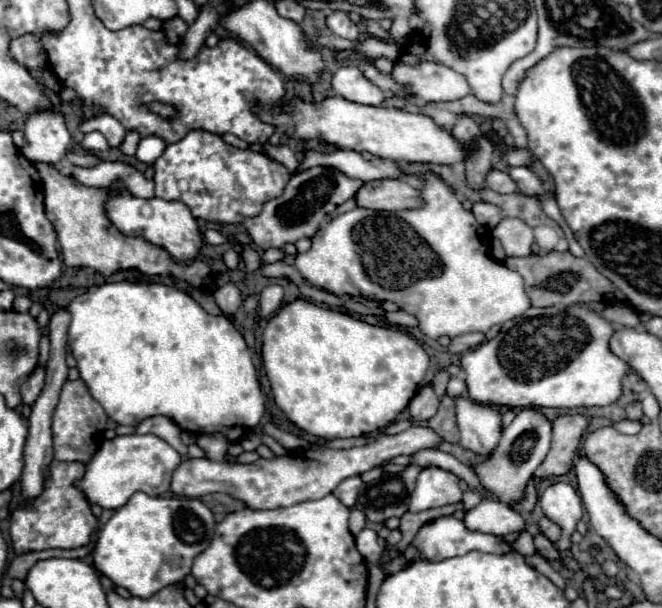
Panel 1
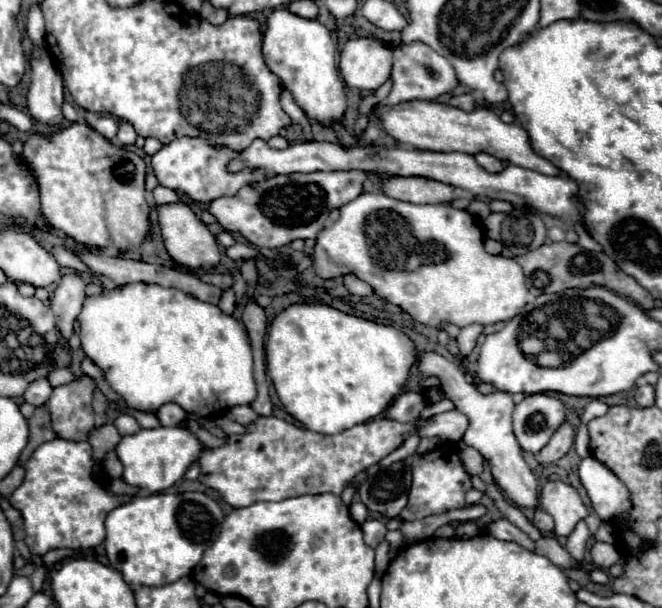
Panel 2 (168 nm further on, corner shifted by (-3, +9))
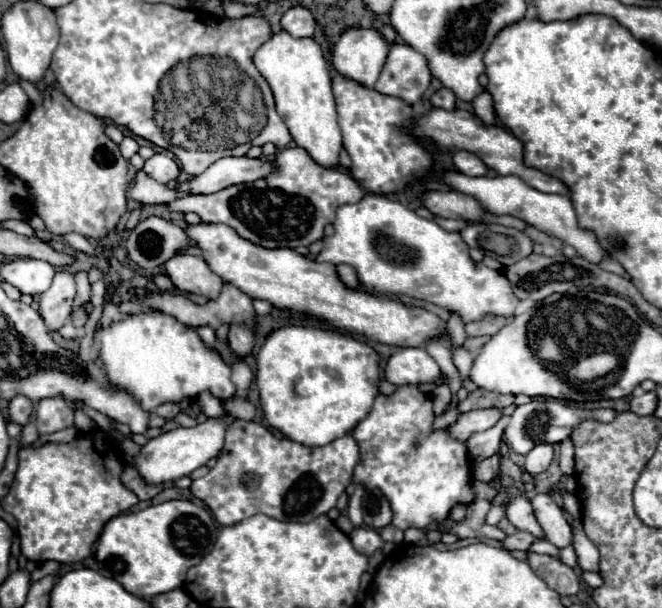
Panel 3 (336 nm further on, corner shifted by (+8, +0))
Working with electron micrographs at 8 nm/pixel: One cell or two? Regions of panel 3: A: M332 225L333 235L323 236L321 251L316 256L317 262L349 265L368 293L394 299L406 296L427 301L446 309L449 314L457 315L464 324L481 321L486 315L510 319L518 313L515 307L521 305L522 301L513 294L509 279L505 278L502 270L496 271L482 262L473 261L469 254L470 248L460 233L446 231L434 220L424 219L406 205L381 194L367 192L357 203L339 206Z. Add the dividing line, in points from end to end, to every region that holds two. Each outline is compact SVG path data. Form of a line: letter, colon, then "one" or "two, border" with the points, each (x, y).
A: one

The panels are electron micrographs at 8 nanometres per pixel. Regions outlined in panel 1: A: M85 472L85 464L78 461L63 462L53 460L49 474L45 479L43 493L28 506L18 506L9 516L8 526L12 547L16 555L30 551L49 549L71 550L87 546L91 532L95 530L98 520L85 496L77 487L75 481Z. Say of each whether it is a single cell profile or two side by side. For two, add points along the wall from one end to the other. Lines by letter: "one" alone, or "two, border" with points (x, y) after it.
A: one

